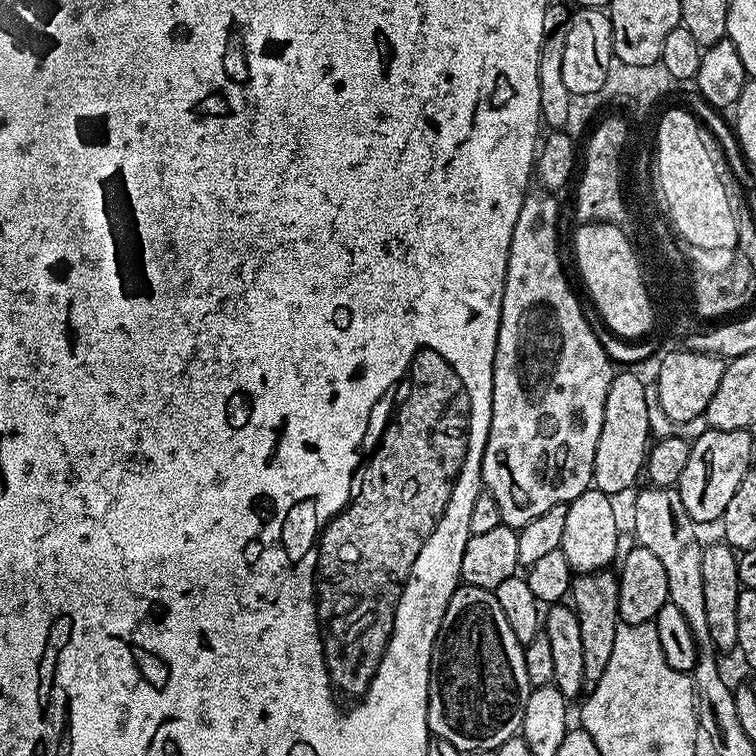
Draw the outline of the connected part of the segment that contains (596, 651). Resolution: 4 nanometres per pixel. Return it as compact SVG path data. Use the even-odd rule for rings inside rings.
M612 570L582 572L573 579L570 589L570 604L578 618L578 630L582 633L582 674L585 685L591 686L602 678L610 654L614 650L614 634L622 621L618 610L620 582Z

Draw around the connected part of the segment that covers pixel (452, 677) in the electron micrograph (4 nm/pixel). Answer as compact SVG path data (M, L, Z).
M464 584L457 587L450 598L436 635L436 645L432 648L432 665L430 666L430 686L428 687L428 730L437 740L450 742L462 754L474 754L478 750L497 750L507 739L520 731L522 714L526 710L526 698L530 685L526 678L526 662L524 661L524 645L514 638L514 630L510 630L510 622L506 622L506 614L502 614L502 606L498 606L495 591Z

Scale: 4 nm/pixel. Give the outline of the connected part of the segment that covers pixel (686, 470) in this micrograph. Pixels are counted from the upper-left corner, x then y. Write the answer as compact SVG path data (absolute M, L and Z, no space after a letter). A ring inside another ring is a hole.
M708 428L700 437L692 440L690 459L682 470L682 478L678 491L682 498L682 506L686 506L686 514L697 526L712 524L721 519L730 498L734 498L734 490L742 486L742 478L753 467L752 435L747 428L742 430L714 430Z

